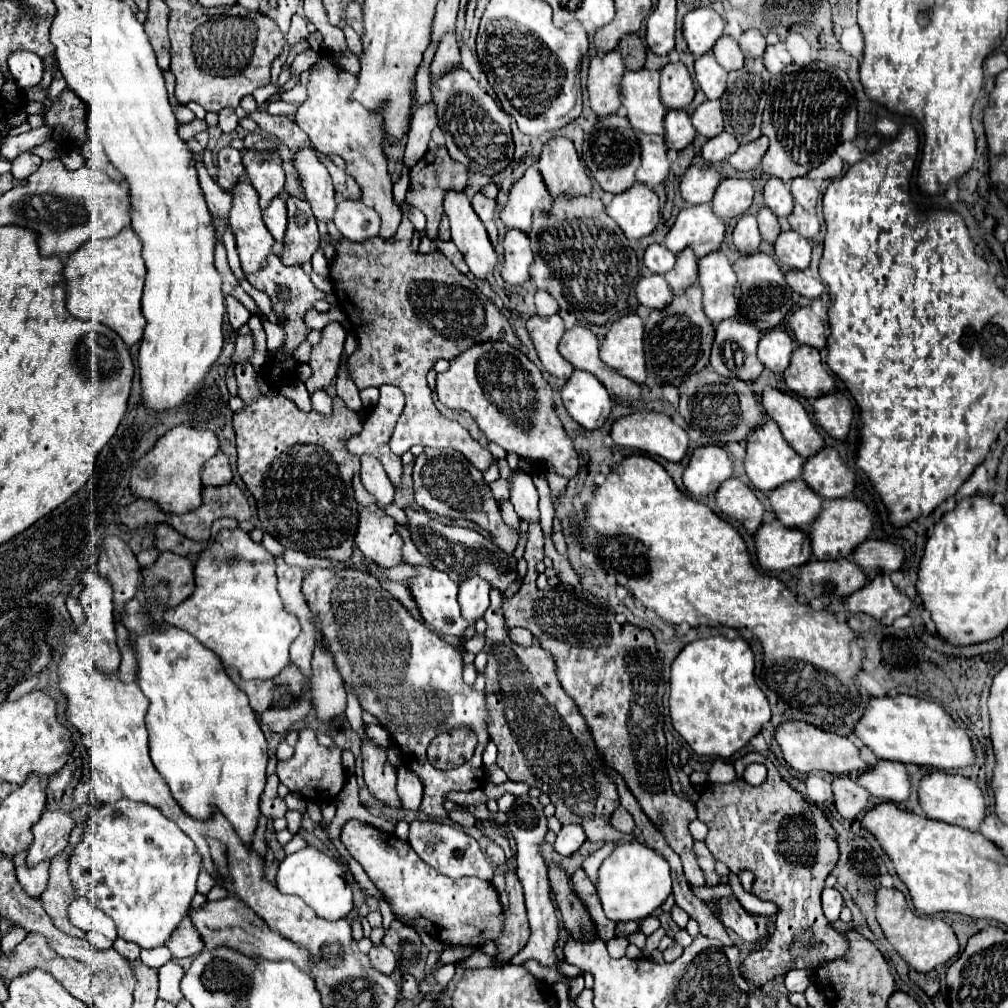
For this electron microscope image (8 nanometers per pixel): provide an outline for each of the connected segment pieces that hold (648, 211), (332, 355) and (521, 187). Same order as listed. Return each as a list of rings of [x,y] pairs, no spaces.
[[[636,182],[630,190],[616,194],[606,206],[606,212],[618,222],[628,240],[648,236],[660,220],[658,196],[652,192],[652,188],[642,186],[640,182]]]
[[[330,322],[326,328],[322,328],[322,340],[320,344],[312,346],[310,354],[310,368],[312,376],[306,382],[308,392],[324,390],[330,386],[330,382],[336,378],[336,368],[340,362],[342,346],[346,340],[346,332],[338,322]]]
[[[530,166],[524,176],[512,186],[508,202],[500,210],[500,220],[506,224],[506,228],[518,228],[522,232],[528,232],[534,210],[548,212],[550,208],[552,196],[548,194],[548,188],[542,176],[538,174],[536,166]]]

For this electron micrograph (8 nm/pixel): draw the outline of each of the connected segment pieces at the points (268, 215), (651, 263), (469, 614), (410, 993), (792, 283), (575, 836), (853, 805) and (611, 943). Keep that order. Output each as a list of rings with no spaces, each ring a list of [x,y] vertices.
[[[278,194],[278,198],[274,198],[274,202],[270,202],[270,206],[266,206],[266,210],[262,210],[262,218],[266,222],[266,228],[270,230],[270,234],[282,242],[284,232],[286,232],[286,194]]]
[[[650,244],[644,252],[644,264],[652,274],[666,274],[676,262],[676,254],[672,254],[664,244]]]
[[[470,578],[460,584],[458,590],[460,608],[462,608],[462,618],[468,624],[476,624],[484,616],[490,604],[488,594],[490,594],[490,584],[482,578]]]
[[[402,972],[400,994],[402,994],[402,998],[406,998],[406,1000],[416,1000],[416,998],[418,998],[418,984],[416,984],[416,978],[410,976],[408,972]]]
[[[788,270],[788,272],[786,272],[786,282],[788,282],[788,286],[790,286],[794,292],[798,292],[800,296],[810,298],[810,300],[818,298],[818,296],[822,294],[822,290],[824,290],[824,284],[822,284],[820,280],[808,276],[808,274],[802,272],[802,270]]]
[[[568,824],[568,826],[562,826],[562,830],[556,834],[554,850],[556,850],[560,856],[570,856],[570,854],[574,854],[584,842],[586,842],[586,836],[584,836],[582,826]]]
[[[838,776],[832,782],[834,792],[834,806],[842,818],[856,818],[866,810],[868,792],[862,790],[862,786],[856,784],[850,776]]]
[[[612,938],[606,942],[608,944],[608,954],[612,958],[622,958],[626,954],[626,948],[628,948],[628,938]]]

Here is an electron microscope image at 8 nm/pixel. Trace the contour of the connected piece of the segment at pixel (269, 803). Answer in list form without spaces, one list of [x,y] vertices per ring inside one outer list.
[[[268,776],[266,790],[264,790],[262,800],[260,800],[260,810],[268,818],[282,818],[288,812],[286,802],[276,792],[276,786],[278,786],[278,778],[276,776]]]

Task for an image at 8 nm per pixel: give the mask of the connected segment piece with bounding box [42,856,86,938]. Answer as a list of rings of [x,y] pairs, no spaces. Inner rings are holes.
[[[58,856],[50,866],[50,882],[48,890],[42,894],[42,906],[58,930],[70,936],[84,938],[86,934],[68,922],[68,904],[72,902],[72,898],[74,898],[74,888],[68,878],[68,858]]]

